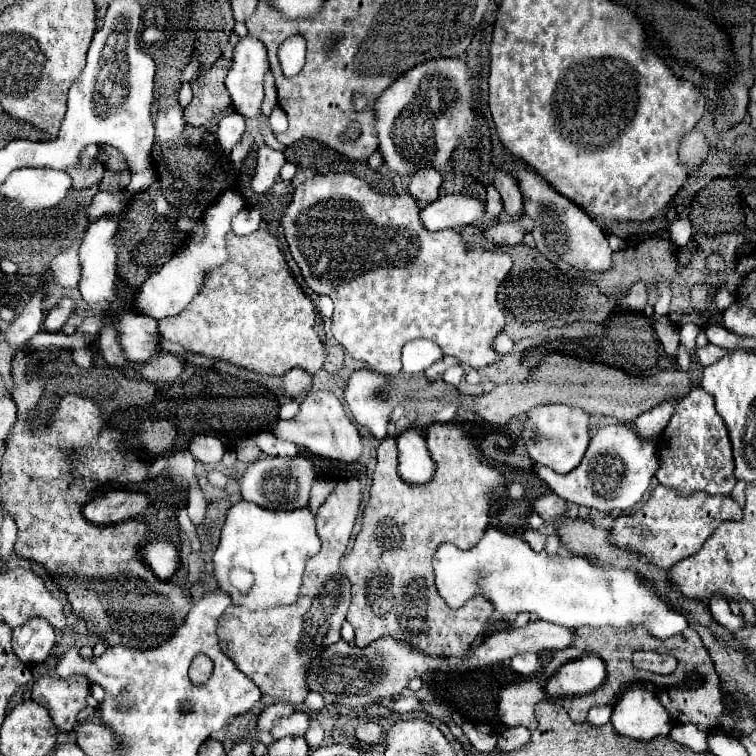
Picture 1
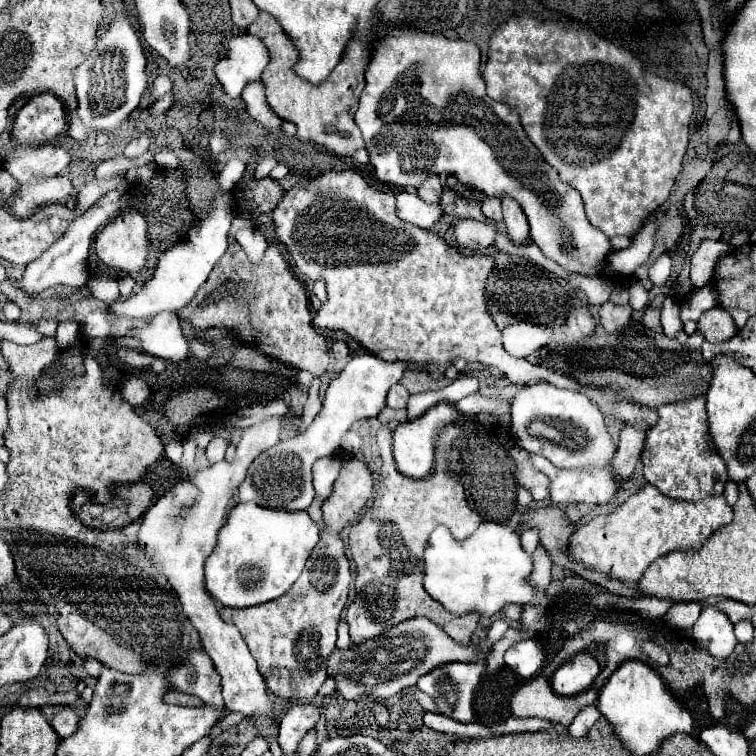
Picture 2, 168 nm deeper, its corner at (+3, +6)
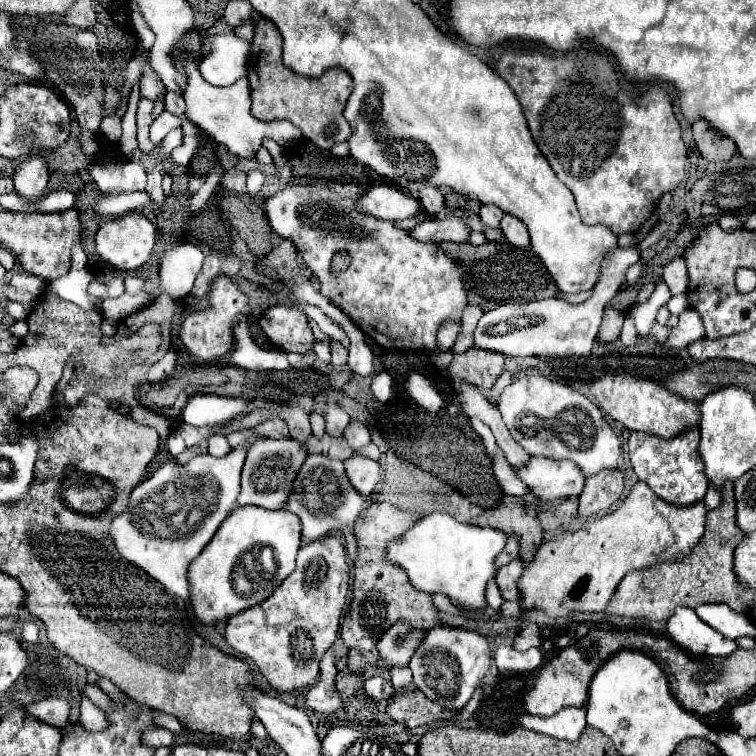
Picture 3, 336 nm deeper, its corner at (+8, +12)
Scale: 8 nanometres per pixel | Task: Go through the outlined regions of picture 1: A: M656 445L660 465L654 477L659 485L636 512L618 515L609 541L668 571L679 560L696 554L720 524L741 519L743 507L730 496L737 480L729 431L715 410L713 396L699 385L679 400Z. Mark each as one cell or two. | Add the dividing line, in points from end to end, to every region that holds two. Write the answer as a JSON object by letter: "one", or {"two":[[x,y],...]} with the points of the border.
{"A":{"two":[[659,485],[669,487],[680,495],[690,494],[696,490],[729,495]]}}

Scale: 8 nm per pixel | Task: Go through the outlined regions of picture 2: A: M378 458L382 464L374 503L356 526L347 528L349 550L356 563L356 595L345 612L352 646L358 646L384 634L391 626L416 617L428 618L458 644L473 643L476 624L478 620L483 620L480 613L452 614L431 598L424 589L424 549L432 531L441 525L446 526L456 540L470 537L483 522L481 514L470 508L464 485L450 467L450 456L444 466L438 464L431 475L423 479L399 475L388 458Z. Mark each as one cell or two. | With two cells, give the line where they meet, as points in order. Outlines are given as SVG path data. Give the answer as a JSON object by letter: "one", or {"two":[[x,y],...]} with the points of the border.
{"A":"one"}

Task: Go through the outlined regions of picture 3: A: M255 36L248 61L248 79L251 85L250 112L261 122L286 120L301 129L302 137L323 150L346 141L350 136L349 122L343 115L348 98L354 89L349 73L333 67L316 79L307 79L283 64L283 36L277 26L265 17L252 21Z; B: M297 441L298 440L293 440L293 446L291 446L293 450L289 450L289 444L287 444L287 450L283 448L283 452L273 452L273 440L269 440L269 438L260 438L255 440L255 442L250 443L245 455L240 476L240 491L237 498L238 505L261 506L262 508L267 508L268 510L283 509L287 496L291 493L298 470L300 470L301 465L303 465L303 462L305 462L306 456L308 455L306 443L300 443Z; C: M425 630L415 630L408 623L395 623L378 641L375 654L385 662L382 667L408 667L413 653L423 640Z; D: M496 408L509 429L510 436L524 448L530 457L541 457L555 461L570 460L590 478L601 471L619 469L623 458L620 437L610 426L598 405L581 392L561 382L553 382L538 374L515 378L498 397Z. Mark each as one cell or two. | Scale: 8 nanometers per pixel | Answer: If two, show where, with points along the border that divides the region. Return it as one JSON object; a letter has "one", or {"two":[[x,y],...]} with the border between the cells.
{"A":"one","B":"one","C":"one","D":"one"}

